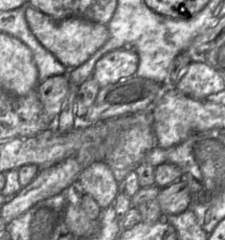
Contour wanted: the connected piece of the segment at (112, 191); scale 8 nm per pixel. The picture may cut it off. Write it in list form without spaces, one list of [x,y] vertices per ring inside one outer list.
[[[104,161],[93,162],[85,167],[78,184],[81,192],[93,196],[102,209],[112,205],[119,193],[119,183],[113,170]]]

